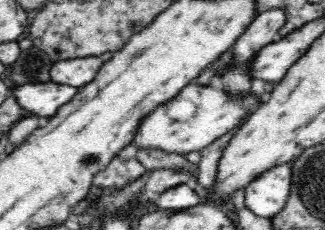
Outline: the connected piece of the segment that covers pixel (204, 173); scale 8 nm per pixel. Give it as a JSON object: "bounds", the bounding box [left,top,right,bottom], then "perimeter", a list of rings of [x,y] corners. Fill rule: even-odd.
{"bounds":[197,128,236,189],"perimeter":[[[236,128],[228,131],[225,135],[220,136],[208,144],[206,148],[202,148],[201,159],[198,163],[199,176],[197,177],[197,188],[210,189],[216,183],[218,173],[218,160],[222,156],[222,150],[228,146],[230,138],[236,134]]]}

